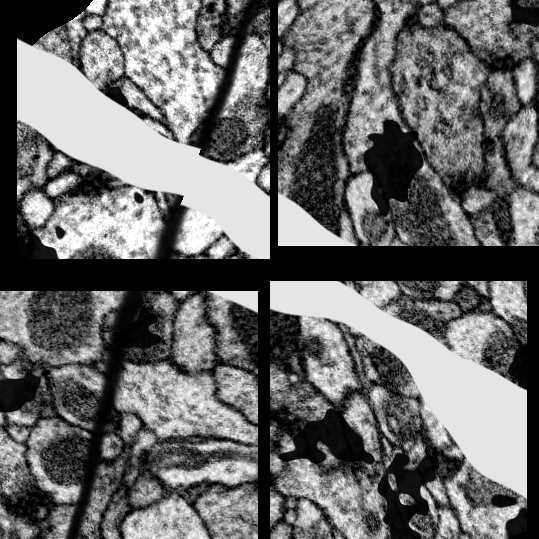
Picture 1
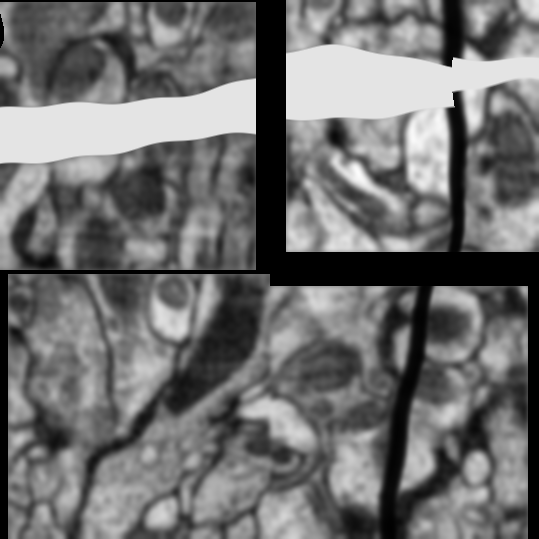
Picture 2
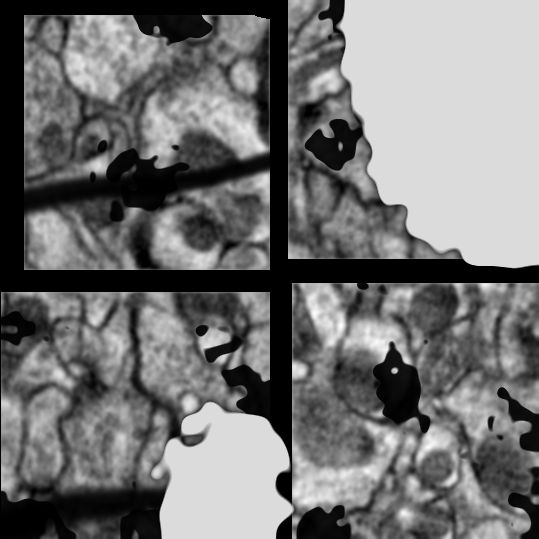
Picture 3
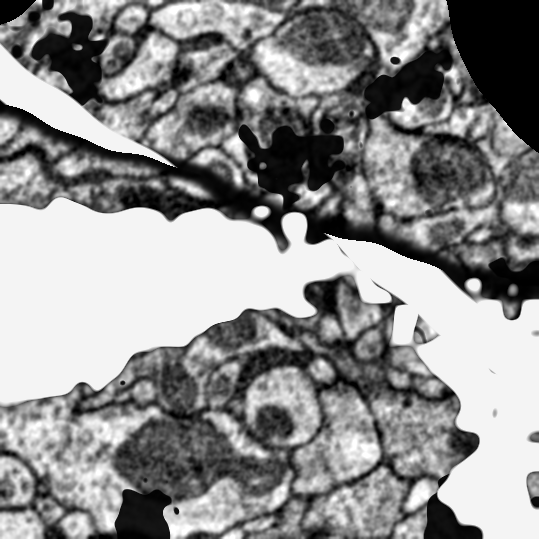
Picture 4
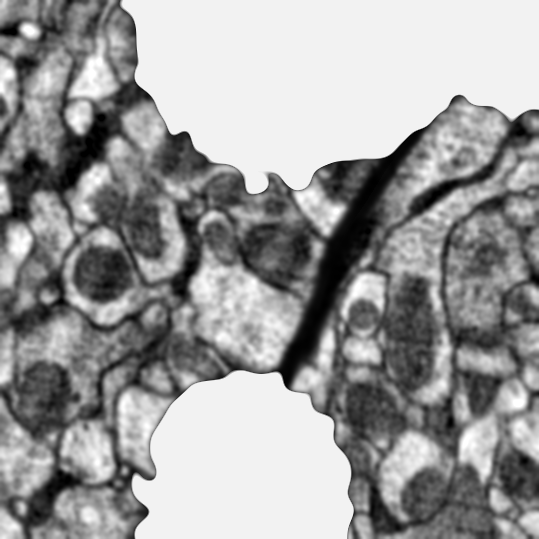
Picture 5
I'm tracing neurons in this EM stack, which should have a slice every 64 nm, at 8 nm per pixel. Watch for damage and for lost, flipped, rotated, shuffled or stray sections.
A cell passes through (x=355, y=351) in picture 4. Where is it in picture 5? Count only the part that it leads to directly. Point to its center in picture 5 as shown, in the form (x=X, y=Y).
(x=154, y=375)

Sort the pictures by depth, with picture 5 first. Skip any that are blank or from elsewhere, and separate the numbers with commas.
5, 1, 2, 3, 4

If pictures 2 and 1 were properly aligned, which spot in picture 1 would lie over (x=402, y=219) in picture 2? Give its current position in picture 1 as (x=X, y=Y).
(x=163, y=466)

